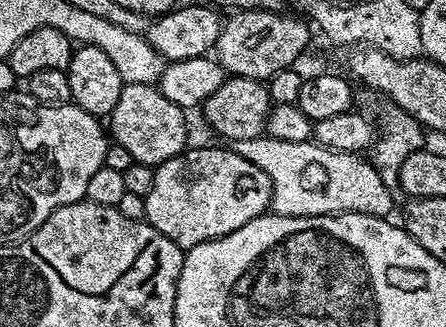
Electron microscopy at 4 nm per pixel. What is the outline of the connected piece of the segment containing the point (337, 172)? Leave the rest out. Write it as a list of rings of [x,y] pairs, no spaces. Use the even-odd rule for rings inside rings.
[[[262,137],[244,142],[234,143],[233,148],[245,160],[257,164],[265,176],[271,181],[271,210],[281,216],[293,216],[294,218],[308,218],[309,216],[321,216],[322,214],[372,214],[378,218],[387,218],[395,202],[391,199],[392,187],[381,180],[374,165],[366,157],[358,154],[342,154],[326,150],[324,146],[318,146],[314,140],[309,142],[290,142],[289,140],[277,140],[276,138]]]

